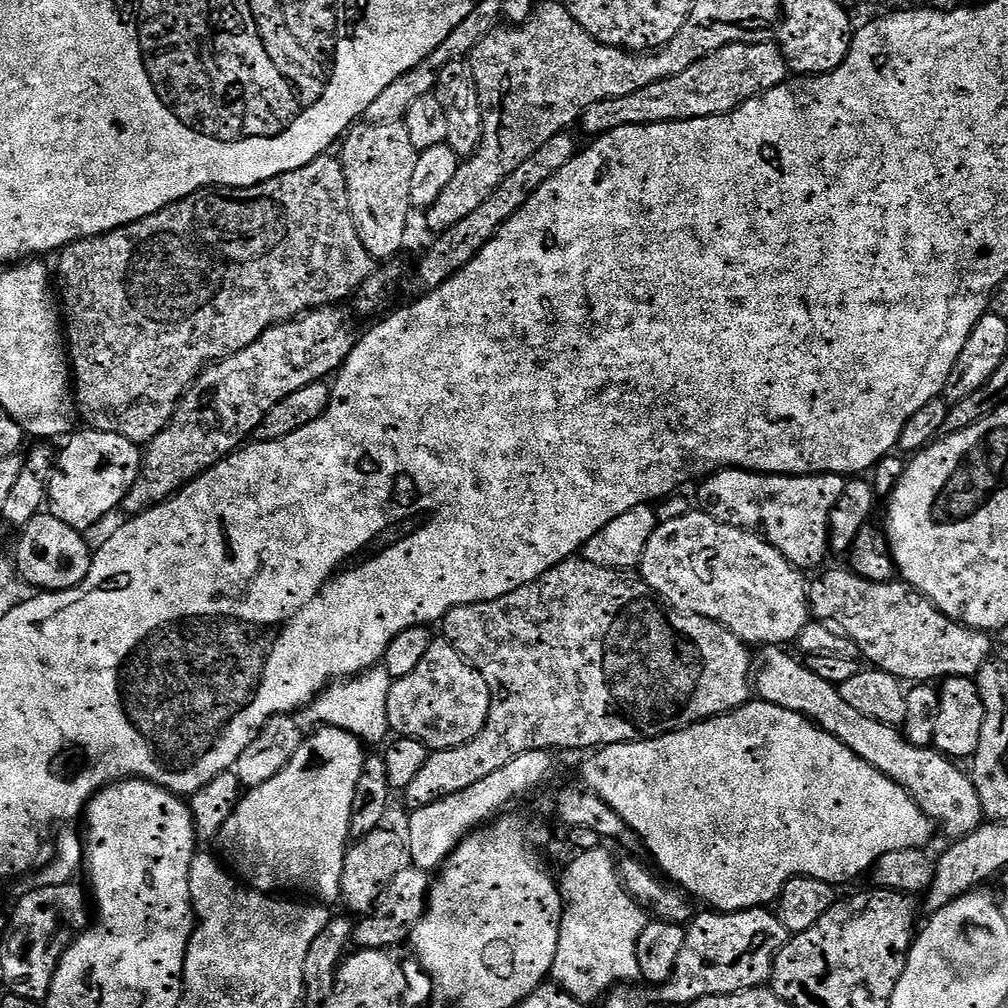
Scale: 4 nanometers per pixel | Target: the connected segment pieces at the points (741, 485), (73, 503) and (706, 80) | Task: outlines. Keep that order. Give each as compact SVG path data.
M723 468L704 477L699 507L719 524L746 528L764 537L795 568L819 569L827 556L830 514L842 498L843 476L772 476L768 472L748 472L744 468Z
M83 431L69 435L68 445L55 457L52 476L48 480L46 504L54 518L66 522L78 532L87 533L90 526L123 505L140 476L142 448L122 438L122 434Z
M772 42L731 44L694 62L694 66L690 66L690 70L682 70L682 74L650 82L650 86L634 90L634 94L622 94L622 98L606 98L602 102L594 102L594 106L580 115L579 127L584 127L588 138L599 138L622 126L646 126L721 116L783 84L784 79L780 76L780 59L783 56L784 53Z

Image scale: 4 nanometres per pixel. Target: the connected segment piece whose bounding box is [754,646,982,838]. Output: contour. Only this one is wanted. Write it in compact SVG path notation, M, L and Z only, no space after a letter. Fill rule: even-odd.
M768 646L764 652L758 656L758 667L754 672L754 692L759 699L782 706L782 710L794 710L794 714L802 714L808 720L813 720L822 730L826 730L838 742L842 742L848 747L849 753L856 756L861 765L873 768L889 776L895 784L900 784L916 801L922 812L932 819L933 825L944 827L944 832L948 838L959 838L970 835L975 828L979 828L982 823L982 813L978 802L978 790L974 790L974 782L967 771L964 772L957 761L947 757L943 752L936 751L935 747L916 747L904 736L899 727L883 724L874 718L866 718L866 714L861 714L859 710L854 710L854 706L846 703L846 698L842 698L837 685L826 682L826 678L818 678L808 669L807 663L795 660L794 657L780 646Z

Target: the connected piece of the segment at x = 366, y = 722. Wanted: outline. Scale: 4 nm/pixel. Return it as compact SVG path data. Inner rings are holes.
M377 666L361 672L355 678L333 682L307 708L303 709L302 716L305 716L312 726L346 730L368 746L378 743L379 740L387 741L390 729L386 702L390 698L392 681L391 674L382 666Z

